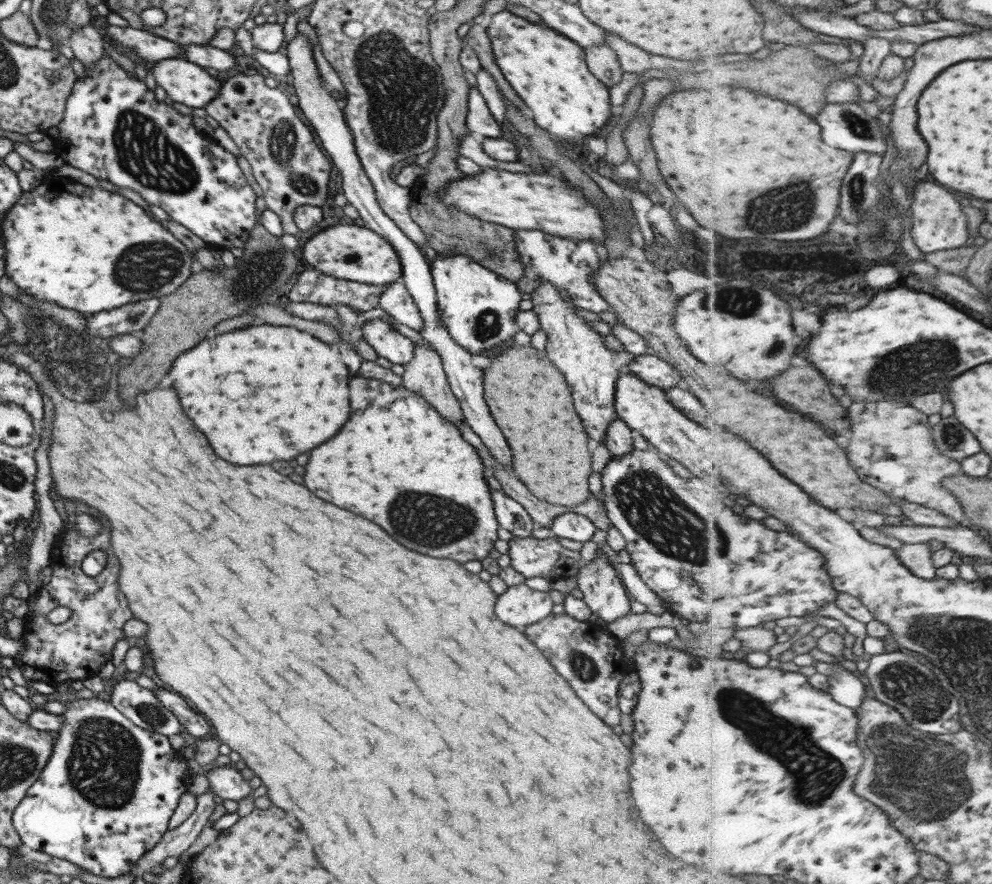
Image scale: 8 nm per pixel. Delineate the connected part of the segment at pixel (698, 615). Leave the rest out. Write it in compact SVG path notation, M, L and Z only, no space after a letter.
M654 447L646 450L632 449L626 455L620 457L613 456L606 464L604 472L602 472L602 496L604 496L605 512L607 513L609 522L618 529L618 532L624 537L626 541L626 550L630 554L630 564L638 573L638 576L644 584L658 595L664 602L666 610L676 612L680 618L690 620L690 622L710 622L710 620L720 620L722 614L730 608L730 622L728 626L733 626L734 629L741 627L748 628L751 626L760 626L764 622L770 620L780 620L780 618L788 618L788 616L806 616L810 613L820 611L822 606L830 604L831 602L838 602L840 592L835 590L835 584L830 570L827 567L826 556L806 543L797 534L791 530L785 532L778 532L769 528L764 521L755 520L741 512L737 512L735 505L726 496L715 491L708 491L703 489L694 481L688 481L681 478L676 471L674 471L660 456Z

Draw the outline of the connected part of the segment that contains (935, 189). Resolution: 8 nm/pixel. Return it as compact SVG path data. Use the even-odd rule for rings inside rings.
M922 182L916 188L912 206L914 206L912 208L914 210L912 235L914 242L924 254L967 246L968 240L972 238L970 220L968 220L968 214L962 210L962 204L950 190L938 186L934 182Z

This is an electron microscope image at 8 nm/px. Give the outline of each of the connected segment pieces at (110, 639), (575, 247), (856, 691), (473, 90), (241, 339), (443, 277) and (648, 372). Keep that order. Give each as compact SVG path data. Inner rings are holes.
M68 500L63 507L68 517L84 512L98 518L104 524L104 528L98 536L90 538L80 536L73 527L66 532L62 530L52 550L50 566L54 572L51 582L46 586L42 585L36 600L32 604L28 603L29 615L35 614L35 617L32 623L27 617L26 629L22 636L24 648L15 659L15 663L27 682L42 680L54 687L98 675L100 668L112 660L118 640L128 638L124 635L122 626L133 618L126 596L120 591L120 562L110 546L110 522L98 510L78 500ZM94 550L106 552L108 564L97 576L90 577L84 574L80 566L86 554ZM60 605L70 608L72 615L64 623L53 625L46 619L47 615Z
M514 230L514 241L516 241L516 251L520 253L520 261L524 264L524 270L530 270L538 277L554 283L558 290L565 288L570 293L571 302L578 308L598 314L613 311L592 284L592 273L602 263L598 254L600 244L594 244L592 240L576 242L540 230Z
M836 663L834 672L830 674L830 683L832 683L831 693L836 701L857 710L864 706L867 685L865 678L855 676L842 664Z
M470 87L469 90L466 126L468 130L478 132L488 138L503 138L502 127L492 117L485 100L476 87Z
M250 326L250 328L242 328L236 332L228 332L222 336L216 336L212 340L204 340L200 342L196 348L180 354L168 376L172 378L172 388L176 390L178 398L180 398L180 406L184 410L184 414L192 420L194 428L198 428L202 434L206 434L210 446L214 448L214 452L232 464L238 466L254 466L254 464L270 464L274 460L290 460L296 458L302 452L308 452L312 448L316 448L318 444L330 440L348 420L348 412L350 412L350 404L348 404L348 386L346 386L346 378L348 378L348 370L340 360L338 344L330 345L320 342L318 338L300 332L296 328L288 328L288 326Z
M466 254L440 256L430 262L440 320L452 340L471 354L496 350L519 331L516 315L522 292L515 282L484 268Z
M644 354L644 356L635 356L634 360L626 366L627 370L640 377L642 381L660 387L665 391L674 386L688 389L684 377L676 369L672 368L670 363L660 359L654 354Z

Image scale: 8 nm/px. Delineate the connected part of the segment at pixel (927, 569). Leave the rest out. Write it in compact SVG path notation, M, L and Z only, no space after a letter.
M908 543L898 550L898 556L904 561L904 565L910 567L914 571L914 574L919 575L920 578L930 581L937 579L935 554L932 546L928 543Z

